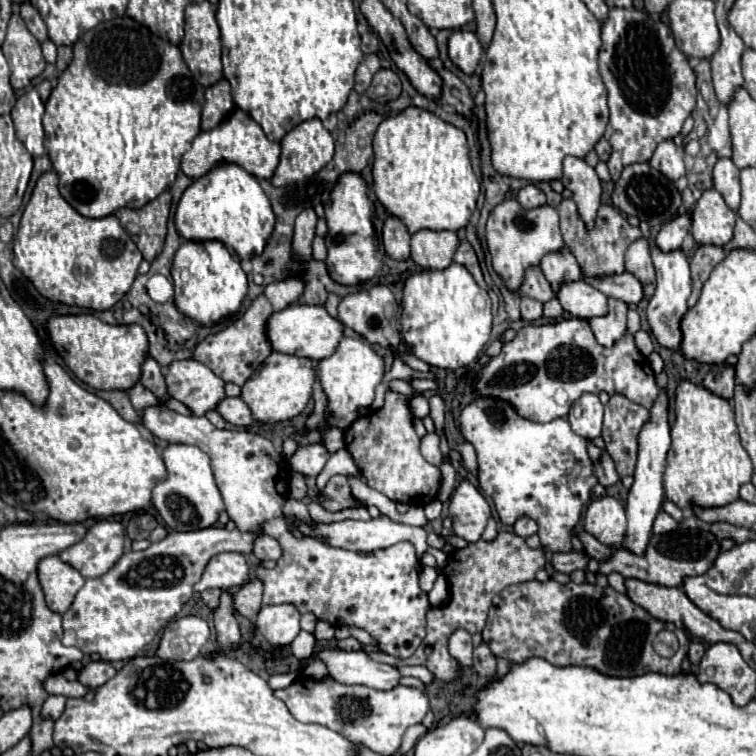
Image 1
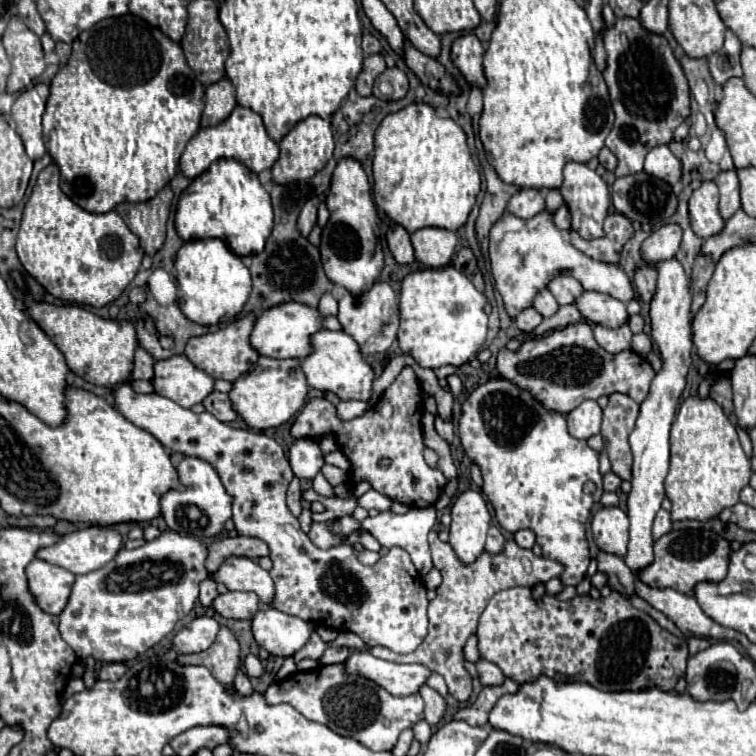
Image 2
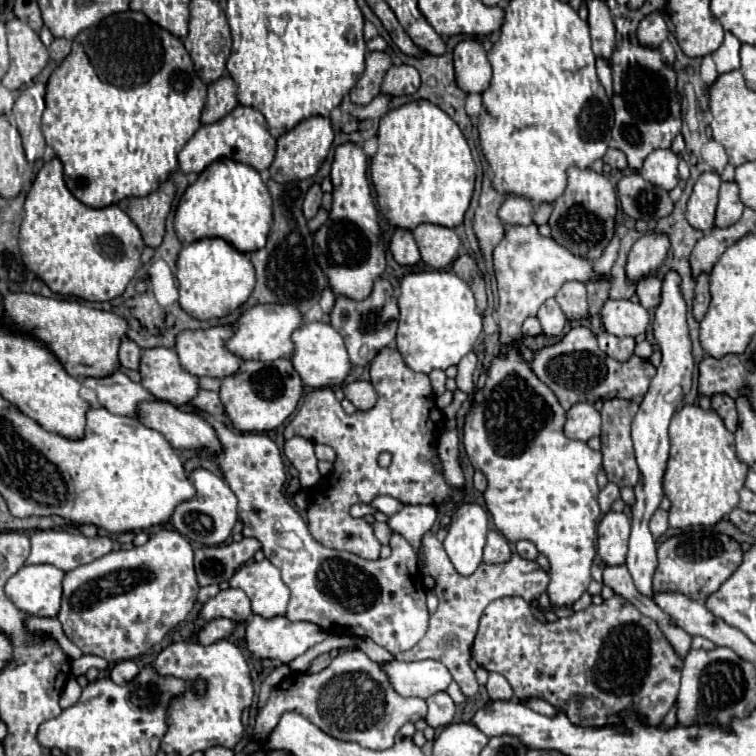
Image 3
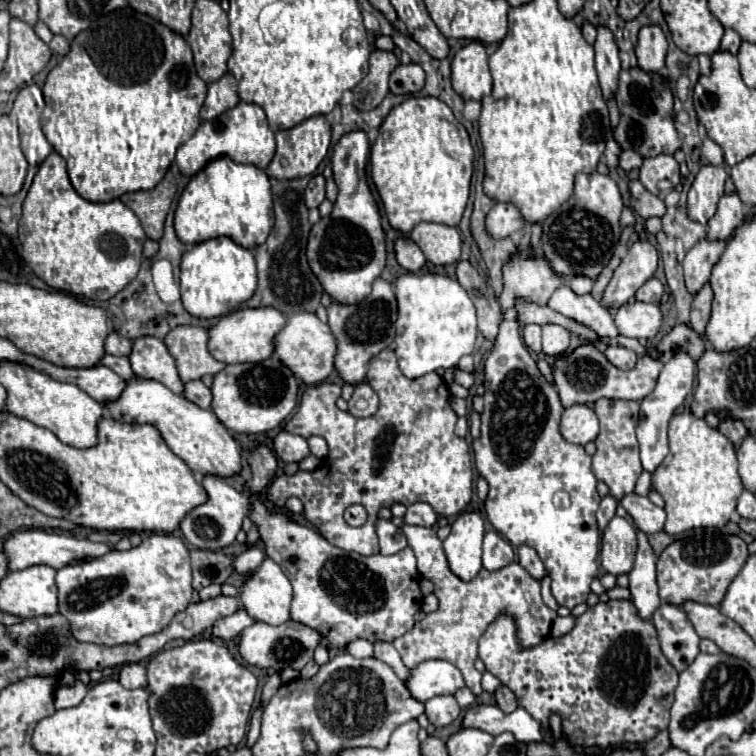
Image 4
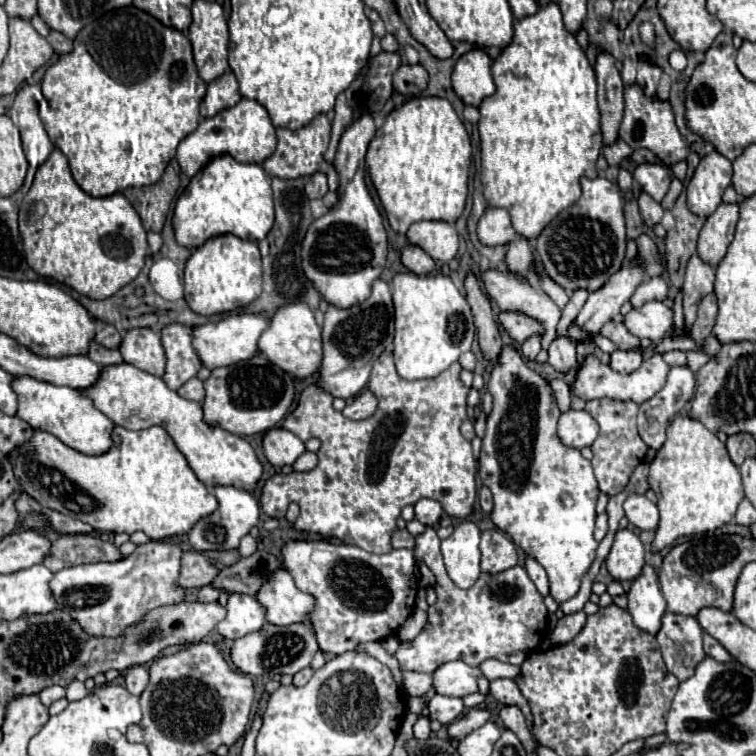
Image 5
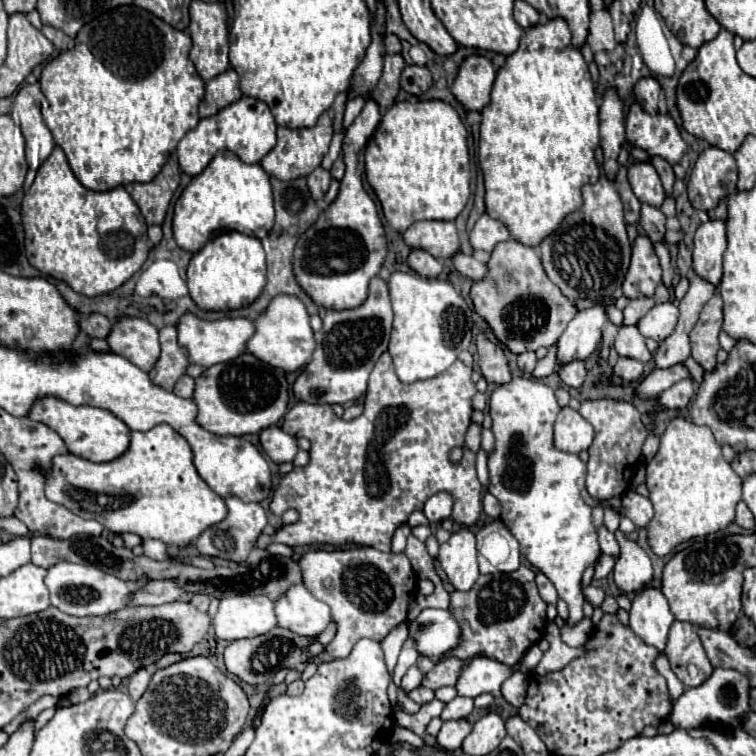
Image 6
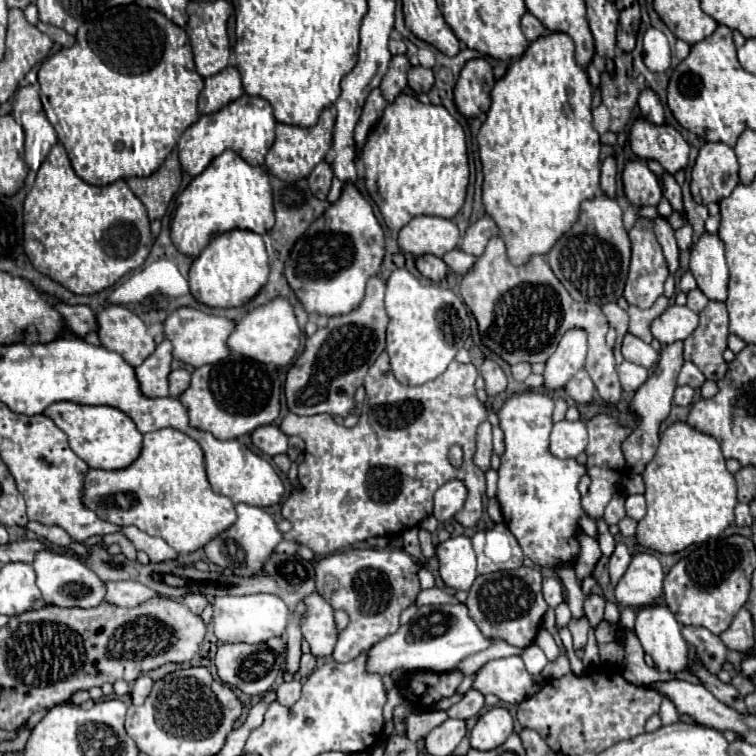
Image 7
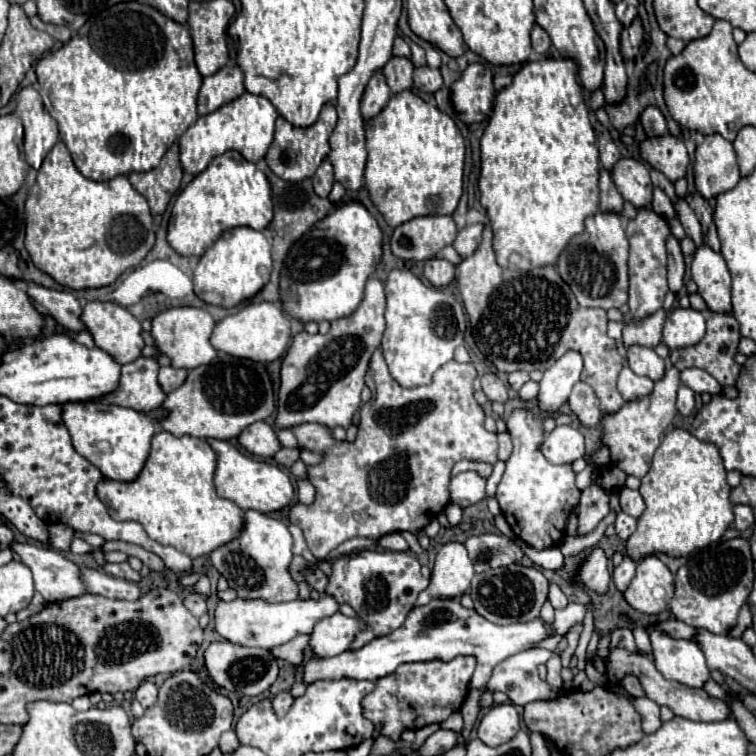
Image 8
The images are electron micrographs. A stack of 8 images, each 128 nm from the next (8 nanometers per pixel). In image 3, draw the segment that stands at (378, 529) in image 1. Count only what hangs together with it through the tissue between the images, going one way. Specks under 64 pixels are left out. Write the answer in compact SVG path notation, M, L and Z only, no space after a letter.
M416 504L416 506L404 506L398 514L394 514L388 524L390 528L404 536L414 550L418 550L422 536L434 526L436 522L436 508L426 506L426 504Z

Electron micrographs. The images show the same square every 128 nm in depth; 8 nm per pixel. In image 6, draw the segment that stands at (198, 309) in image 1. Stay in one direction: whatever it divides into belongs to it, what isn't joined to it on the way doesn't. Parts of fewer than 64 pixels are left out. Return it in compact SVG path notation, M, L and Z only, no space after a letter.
M224 232L196 252L188 266L188 290L202 310L236 310L252 304L266 286L264 248L256 236Z

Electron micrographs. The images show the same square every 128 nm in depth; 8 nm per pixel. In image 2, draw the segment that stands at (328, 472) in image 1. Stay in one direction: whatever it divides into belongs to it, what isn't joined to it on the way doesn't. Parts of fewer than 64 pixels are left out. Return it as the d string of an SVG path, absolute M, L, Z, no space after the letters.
M320 472L320 474L316 474L316 478L312 480L314 482L314 492L316 494L320 494L320 496L324 496L324 498L328 498L330 496L330 482L324 478L324 474Z

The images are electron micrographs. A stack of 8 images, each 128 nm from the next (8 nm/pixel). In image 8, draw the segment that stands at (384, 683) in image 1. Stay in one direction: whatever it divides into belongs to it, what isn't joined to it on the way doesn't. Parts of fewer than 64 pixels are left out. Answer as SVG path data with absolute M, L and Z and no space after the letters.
M534 648L510 656L494 668L494 674L488 680L486 688L490 692L506 692L508 698L518 706L526 706L536 700L558 698L558 694L564 694L564 688L552 688L538 676L538 666L546 664L552 654L552 650Z

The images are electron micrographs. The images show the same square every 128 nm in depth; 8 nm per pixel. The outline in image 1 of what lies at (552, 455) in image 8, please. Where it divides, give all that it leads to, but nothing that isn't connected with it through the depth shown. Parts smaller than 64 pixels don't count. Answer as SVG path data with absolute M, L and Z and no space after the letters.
M584 394L570 410L568 422L572 430L586 438L592 440L600 436L602 430L602 402L598 400L596 394Z

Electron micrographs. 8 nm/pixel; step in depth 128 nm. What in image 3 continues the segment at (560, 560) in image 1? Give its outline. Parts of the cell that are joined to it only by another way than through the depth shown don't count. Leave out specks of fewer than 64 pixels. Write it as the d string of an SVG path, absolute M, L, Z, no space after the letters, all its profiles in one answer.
M434 532L424 534L424 538L420 542L418 562L420 562L420 572L434 578L434 582L436 582L434 594L438 596L440 606L430 616L430 624L428 624L424 638L414 648L396 654L396 658L404 660L404 662L428 660L428 658L438 660L450 670L452 678L460 684L462 692L466 696L474 696L478 692L478 682L476 682L474 670L470 668L470 650L472 650L472 642L478 632L478 622L482 618L484 608L492 600L498 600L504 596L520 596L530 604L530 602L538 600L540 594L546 590L550 576L536 562L528 562L528 560L520 558L518 554L512 554L512 558L504 564L484 564L482 562L478 566L478 570L474 572L474 576L470 576L470 578L460 576L454 570L442 542L436 538Z

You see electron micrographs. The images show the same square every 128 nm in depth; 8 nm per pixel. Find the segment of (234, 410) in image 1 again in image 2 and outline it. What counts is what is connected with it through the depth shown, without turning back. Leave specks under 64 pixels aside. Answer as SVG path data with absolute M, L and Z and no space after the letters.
M210 392L204 400L202 400L204 408L214 414L220 422L232 422L238 418L238 414L232 410L232 404L230 404L230 398L228 394L222 394L222 392Z

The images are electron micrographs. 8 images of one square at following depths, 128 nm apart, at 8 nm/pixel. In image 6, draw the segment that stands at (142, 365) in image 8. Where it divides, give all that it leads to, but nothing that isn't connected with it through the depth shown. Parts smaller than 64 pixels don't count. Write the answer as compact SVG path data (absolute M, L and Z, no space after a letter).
M164 326L160 330L160 346L160 358L148 374L156 386L172 390L178 378L186 374L188 366L188 352L176 340L176 326Z

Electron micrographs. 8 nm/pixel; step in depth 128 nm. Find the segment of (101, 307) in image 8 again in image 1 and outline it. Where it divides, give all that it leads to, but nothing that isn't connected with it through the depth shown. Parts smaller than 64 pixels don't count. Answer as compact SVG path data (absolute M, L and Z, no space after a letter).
M192 358L172 362L164 380L168 394L180 400L196 416L202 416L206 410L214 410L226 396L224 380L218 378L208 366Z

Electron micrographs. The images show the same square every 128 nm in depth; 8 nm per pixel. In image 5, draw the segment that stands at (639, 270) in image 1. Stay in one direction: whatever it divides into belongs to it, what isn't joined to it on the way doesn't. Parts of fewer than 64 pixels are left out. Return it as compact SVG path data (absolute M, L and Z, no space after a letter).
M660 276L658 278L646 278L636 288L636 292L632 294L630 304L634 308L640 308L640 306L644 306L650 300L666 300L666 296L668 296L668 284Z

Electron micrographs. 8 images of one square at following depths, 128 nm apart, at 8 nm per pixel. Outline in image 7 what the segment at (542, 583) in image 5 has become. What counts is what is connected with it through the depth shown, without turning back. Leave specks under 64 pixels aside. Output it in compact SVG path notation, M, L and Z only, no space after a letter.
M544 578L544 598L548 602L550 608L556 608L558 604L564 602L564 594L562 594L562 582L558 578Z

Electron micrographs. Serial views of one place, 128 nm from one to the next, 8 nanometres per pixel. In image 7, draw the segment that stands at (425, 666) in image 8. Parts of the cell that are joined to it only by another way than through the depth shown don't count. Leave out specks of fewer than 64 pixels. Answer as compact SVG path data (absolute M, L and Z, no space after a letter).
M416 670L404 672L398 678L398 688L402 696L408 702L412 702L414 710L422 712L434 706L438 700L452 696L462 680L464 680L462 670L450 670L442 674L434 674L430 670Z

